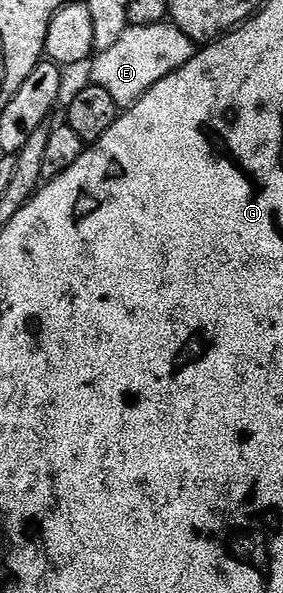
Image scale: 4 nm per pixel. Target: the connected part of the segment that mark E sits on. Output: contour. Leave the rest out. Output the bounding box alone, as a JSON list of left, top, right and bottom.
[90,22,197,108]

